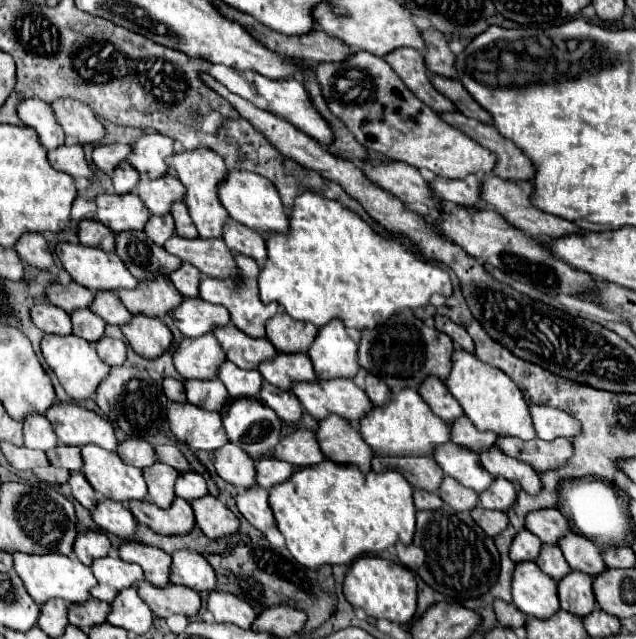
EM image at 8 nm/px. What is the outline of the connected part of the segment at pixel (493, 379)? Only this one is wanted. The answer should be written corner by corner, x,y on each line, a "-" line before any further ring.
463,348
453,350
453,366
445,380
449,392
459,400
463,412
479,430
491,430
501,436
517,436
523,440
533,440
535,430
529,416
529,404
525,402
521,390
511,382
499,368
483,364
475,354
463,352

